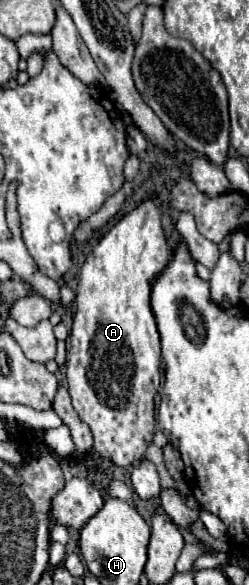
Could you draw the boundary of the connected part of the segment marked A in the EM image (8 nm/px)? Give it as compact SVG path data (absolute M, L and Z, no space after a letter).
M154 194L140 202L132 212L124 214L110 228L110 232L86 256L80 270L66 360L68 392L80 420L92 430L94 450L104 460L110 460L120 468L138 464L156 432L155 396L161 387L162 358L160 334L150 306L150 296L152 280L160 276L170 258L170 246L162 230L162 200Z

